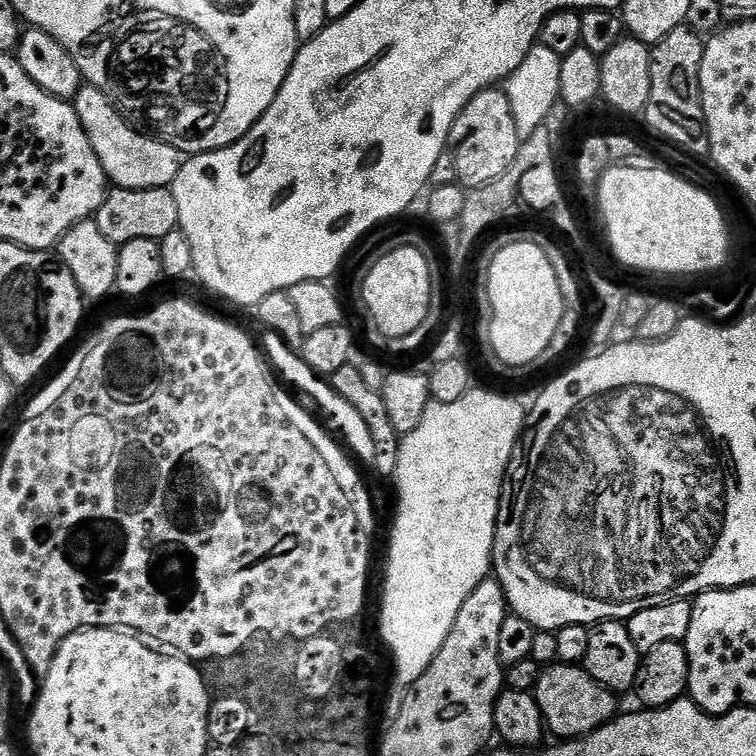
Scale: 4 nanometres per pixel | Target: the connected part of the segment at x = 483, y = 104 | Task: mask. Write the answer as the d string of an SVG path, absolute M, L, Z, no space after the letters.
M496 86L482 89L458 114L448 135L448 148L458 170L458 181L465 189L481 188L512 172L520 158L522 138L518 126L514 126L507 91Z

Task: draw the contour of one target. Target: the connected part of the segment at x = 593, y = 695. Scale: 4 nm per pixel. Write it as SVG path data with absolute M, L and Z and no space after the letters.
M557 662L547 665L540 673L534 695L544 715L547 731L564 742L589 736L618 715L617 693L600 685L587 668L575 664Z

